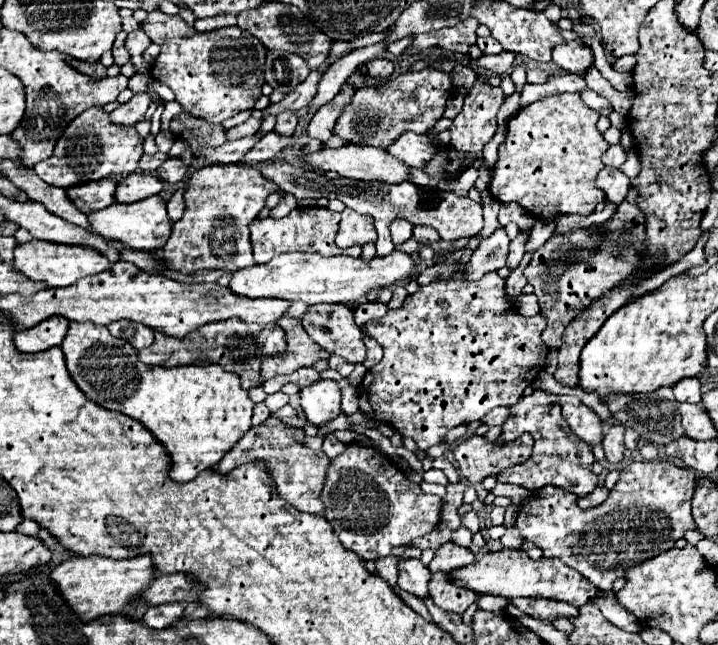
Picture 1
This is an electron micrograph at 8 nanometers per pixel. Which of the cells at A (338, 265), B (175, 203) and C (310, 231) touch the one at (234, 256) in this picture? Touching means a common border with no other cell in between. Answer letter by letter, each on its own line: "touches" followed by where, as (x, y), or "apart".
A: touches (244, 268)
B: touches (183, 202)
C: touches (250, 240)

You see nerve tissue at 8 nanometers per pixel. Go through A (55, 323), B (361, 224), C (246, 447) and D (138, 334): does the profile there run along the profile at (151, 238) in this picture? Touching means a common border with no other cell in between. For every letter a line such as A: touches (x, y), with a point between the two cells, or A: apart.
A: apart
B: apart
C: apart
D: apart

